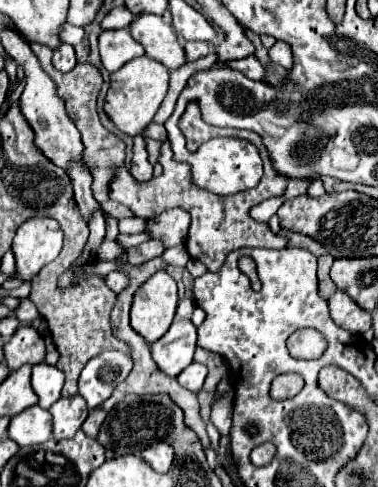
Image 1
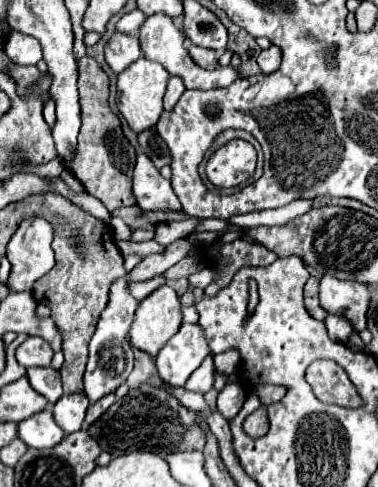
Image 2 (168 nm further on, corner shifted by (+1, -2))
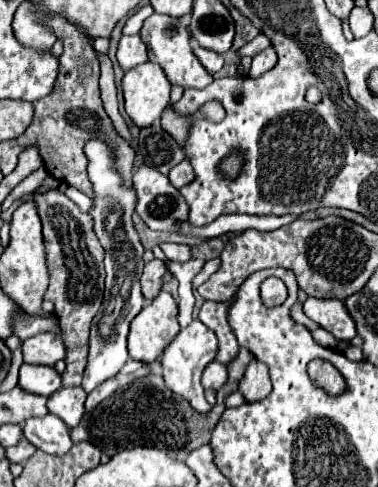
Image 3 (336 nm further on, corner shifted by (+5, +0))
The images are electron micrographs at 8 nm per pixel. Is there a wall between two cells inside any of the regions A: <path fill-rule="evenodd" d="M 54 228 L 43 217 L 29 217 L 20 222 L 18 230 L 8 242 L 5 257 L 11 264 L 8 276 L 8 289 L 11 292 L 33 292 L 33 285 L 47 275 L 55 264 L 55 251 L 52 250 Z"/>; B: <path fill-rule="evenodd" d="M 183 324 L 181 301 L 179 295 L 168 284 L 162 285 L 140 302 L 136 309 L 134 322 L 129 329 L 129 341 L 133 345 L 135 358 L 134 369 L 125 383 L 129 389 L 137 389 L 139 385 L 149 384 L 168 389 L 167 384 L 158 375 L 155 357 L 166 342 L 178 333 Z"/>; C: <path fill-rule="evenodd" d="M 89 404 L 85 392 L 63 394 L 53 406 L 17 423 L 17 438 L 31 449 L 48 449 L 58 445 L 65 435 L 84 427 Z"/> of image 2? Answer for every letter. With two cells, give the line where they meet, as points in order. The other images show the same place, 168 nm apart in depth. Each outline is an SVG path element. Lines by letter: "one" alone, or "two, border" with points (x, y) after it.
A: one
B: two, border (133, 348), (137, 347), (154, 358)
C: two, border (50, 407), (53, 419), (67, 433)

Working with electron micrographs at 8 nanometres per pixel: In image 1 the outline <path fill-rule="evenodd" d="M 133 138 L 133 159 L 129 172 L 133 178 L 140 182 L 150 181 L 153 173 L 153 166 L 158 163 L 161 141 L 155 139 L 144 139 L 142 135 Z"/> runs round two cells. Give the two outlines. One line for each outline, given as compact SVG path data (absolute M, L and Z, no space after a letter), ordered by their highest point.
M137 135L132 138L133 159L131 159L131 167L128 170L137 181L150 181L153 173L153 165L148 158L144 137L142 135Z
M144 139L146 142L146 150L148 152L148 158L150 163L154 166L158 163L158 157L160 155L160 148L162 146L161 141L155 141L155 139Z

